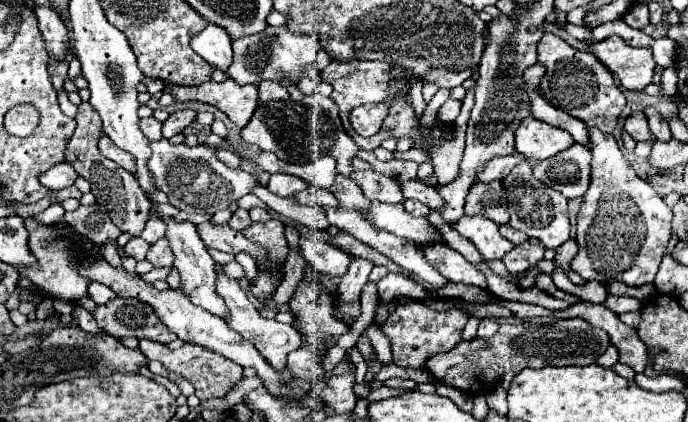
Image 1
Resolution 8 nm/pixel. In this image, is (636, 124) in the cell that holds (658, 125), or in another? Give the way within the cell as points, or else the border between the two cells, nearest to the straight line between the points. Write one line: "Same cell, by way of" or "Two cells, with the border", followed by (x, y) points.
Two cells, with the border (643, 111), (646, 113), (646, 118), (648, 119), (650, 130), (652, 131), (652, 134), (655, 136), (655, 141)

